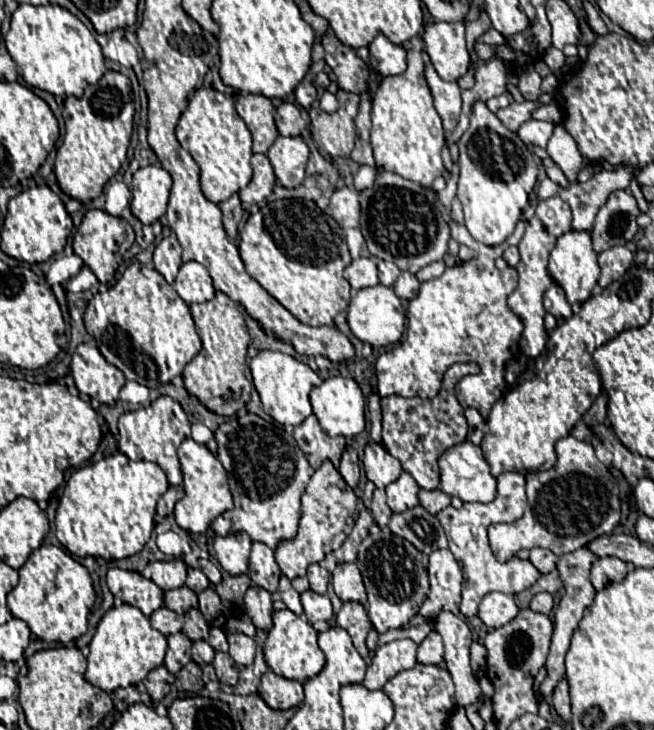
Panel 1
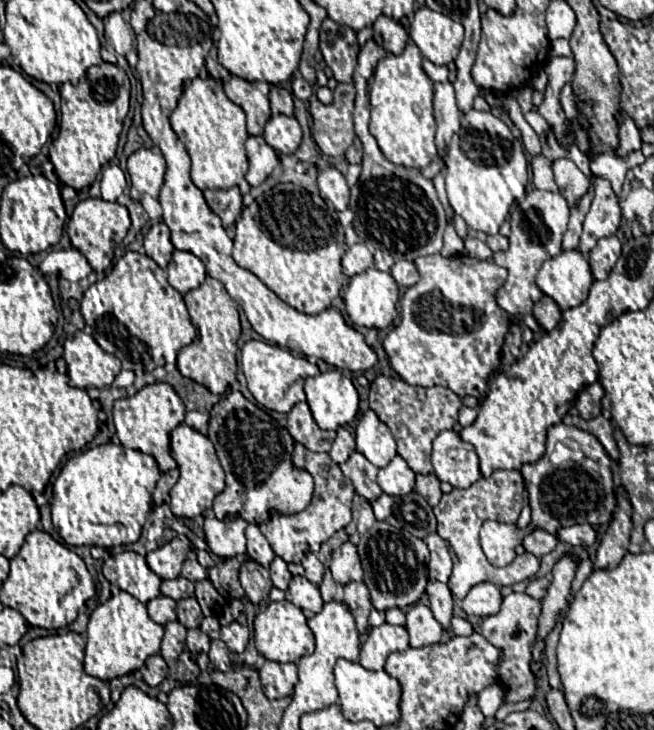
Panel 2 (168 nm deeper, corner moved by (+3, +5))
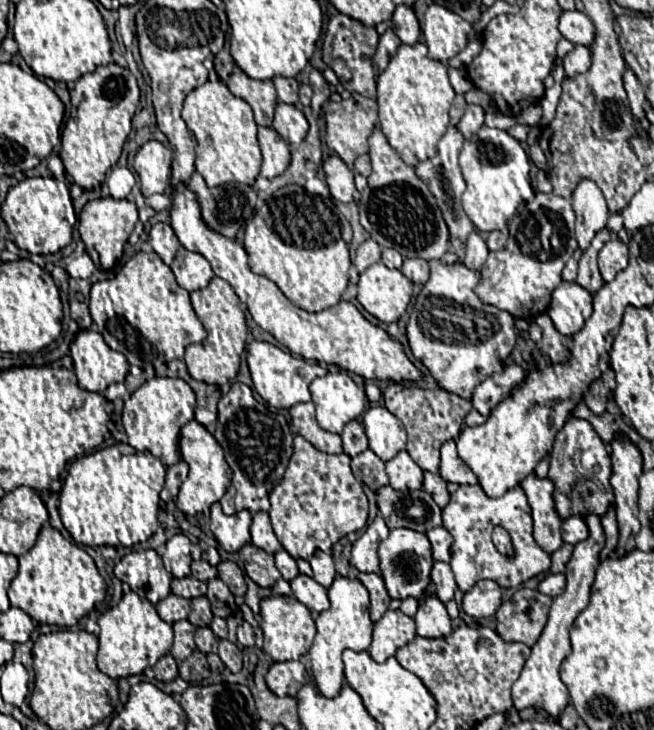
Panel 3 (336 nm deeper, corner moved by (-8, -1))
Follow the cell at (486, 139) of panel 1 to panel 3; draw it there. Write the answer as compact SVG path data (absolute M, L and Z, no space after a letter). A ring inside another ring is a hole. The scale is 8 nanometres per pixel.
M483 126L483 128L481 128L481 130L479 130L479 132L477 132L477 134L473 134L473 136L471 136L471 138L469 138L469 140L465 140L465 144L463 144L463 148L461 148L461 154L459 154L459 166L461 166L461 170L463 170L463 178L465 178L465 184L467 184L467 190L465 190L465 194L463 194L463 210L465 210L465 214L467 214L467 216L469 216L469 218L471 218L471 222L473 222L473 224L475 224L475 228L477 228L477 230L481 230L481 232L491 232L491 230L503 230L503 228L507 228L507 220L509 220L509 218L511 218L511 216L514 216L516 214L517 206L520 206L522 203L525 203L526 200L529 200L535 196L535 192L531 186L530 162L529 162L529 178L527 178L527 172L511 172L511 174L509 174L509 168L507 168L507 164L509 164L509 158L511 158L511 156L517 156L517 150L519 150L519 156L527 156L527 158L528 158L528 154L523 149L521 143L517 142L517 140L515 140L515 138L513 138L513 136L509 136L509 134L507 134L507 132L505 132L505 130L499 130L499 128L487 128L487 126Z

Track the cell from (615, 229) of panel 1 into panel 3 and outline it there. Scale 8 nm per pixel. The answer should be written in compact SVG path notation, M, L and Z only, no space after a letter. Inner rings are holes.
M601 230L595 240L591 242L591 246L583 252L581 260L579 260L579 274L577 274L577 282L579 286L583 286L585 290L589 290L591 294L595 294L605 282L599 274L599 268L597 268L597 254L599 250L603 248L603 244L611 238L609 230Z

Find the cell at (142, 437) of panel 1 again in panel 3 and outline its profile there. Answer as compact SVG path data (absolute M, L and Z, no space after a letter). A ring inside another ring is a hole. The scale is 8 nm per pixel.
M157 376L139 386L123 408L123 428L135 450L149 450L165 466L179 462L179 430L194 419L195 393L181 378Z

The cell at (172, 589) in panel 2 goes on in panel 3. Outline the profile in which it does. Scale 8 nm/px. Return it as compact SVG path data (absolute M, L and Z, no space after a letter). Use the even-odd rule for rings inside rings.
M193 576L173 578L171 592L177 594L177 596L183 596L183 598L187 598L187 600L191 600L191 598L197 598L197 596L203 596L203 594L206 594L207 583L199 582L199 580L193 578Z

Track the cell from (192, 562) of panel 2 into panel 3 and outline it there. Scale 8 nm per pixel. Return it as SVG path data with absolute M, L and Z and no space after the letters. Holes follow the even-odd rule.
M199 560L199 562L193 562L193 564L191 564L191 576L207 582L207 580L211 580L211 578L217 576L217 568L211 566L211 564L205 562L205 560Z

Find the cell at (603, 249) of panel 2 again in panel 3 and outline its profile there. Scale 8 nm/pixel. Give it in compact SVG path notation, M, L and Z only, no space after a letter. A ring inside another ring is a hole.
M613 236L609 242L605 242L605 246L603 246L603 250L599 250L599 258L597 258L603 280L611 282L615 278L615 274L627 266L627 260L629 260L627 246L619 238Z

